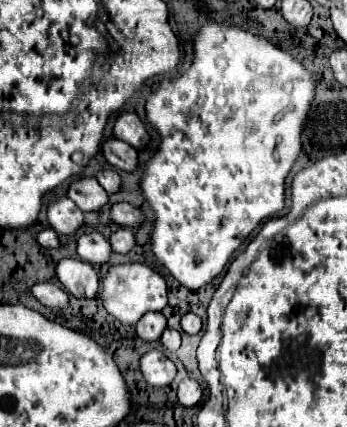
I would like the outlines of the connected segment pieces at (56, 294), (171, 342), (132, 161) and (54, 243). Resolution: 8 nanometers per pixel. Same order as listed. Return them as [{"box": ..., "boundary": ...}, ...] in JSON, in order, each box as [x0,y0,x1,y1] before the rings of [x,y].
[{"box":[32,283,68,307],"boundary":[[[38,283],[32,289],[32,295],[46,307],[66,307],[68,305],[68,295],[62,287],[54,283]]]},{"box":[162,329,180,351],"boundary":[[[166,329],[164,333],[162,333],[162,345],[168,349],[168,351],[178,351],[178,347],[180,347],[180,331],[176,331],[176,329]]]},{"box":[102,139,138,171],"boundary":[[[110,139],[108,143],[104,143],[102,151],[108,163],[122,171],[134,171],[138,167],[138,151],[120,139]]]},{"box":[36,229,60,249],"boundary":[[[44,229],[42,233],[38,233],[36,241],[38,241],[42,247],[46,247],[46,249],[58,249],[58,247],[60,247],[60,239],[58,239],[58,235],[56,235],[52,229]]]}]

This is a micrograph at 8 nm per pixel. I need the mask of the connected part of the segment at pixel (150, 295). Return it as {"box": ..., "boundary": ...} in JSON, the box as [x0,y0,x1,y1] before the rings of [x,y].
{"box":[100,263,168,325],"boundary":[[[140,263],[116,265],[116,267],[110,267],[108,275],[102,279],[100,299],[112,317],[132,325],[132,323],[138,323],[144,313],[162,311],[168,305],[168,287],[164,277],[146,265],[140,265]]]}

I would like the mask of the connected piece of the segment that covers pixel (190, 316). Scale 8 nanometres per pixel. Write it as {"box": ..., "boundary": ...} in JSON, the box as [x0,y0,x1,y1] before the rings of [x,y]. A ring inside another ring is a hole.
{"box":[180,313,202,333],"boundary":[[[186,313],[180,323],[182,323],[182,329],[186,333],[198,333],[202,329],[202,319],[198,315],[194,315],[194,313]]]}

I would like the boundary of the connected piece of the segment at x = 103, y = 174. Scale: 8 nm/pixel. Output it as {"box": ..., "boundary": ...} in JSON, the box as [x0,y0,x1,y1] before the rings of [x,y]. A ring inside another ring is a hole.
{"box":[96,169,122,195],"boundary":[[[106,169],[106,171],[98,171],[96,173],[96,179],[100,181],[100,185],[112,195],[112,193],[118,193],[120,191],[120,187],[122,187],[122,179],[120,179],[120,175],[116,173],[116,171],[110,171],[110,169]]]}

